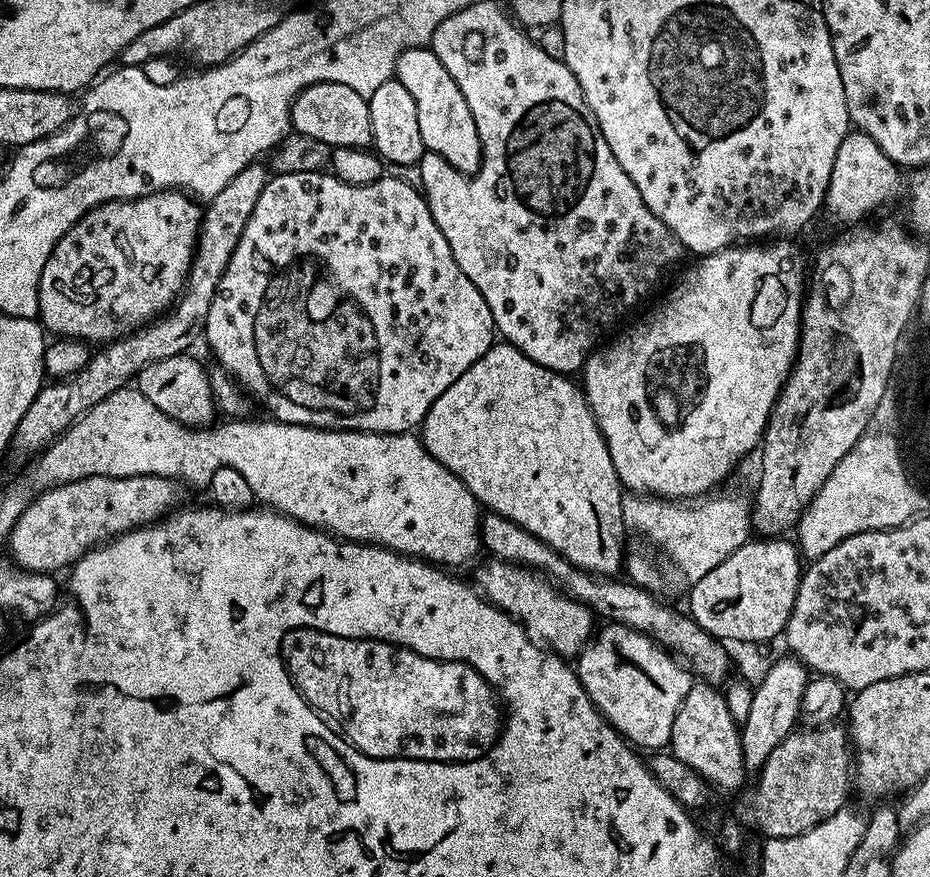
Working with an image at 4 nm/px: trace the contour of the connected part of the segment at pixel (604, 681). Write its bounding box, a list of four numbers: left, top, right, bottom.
[574,623,693,749]

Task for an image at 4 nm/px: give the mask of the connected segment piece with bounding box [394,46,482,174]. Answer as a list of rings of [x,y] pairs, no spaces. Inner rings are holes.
[[[431,47],[411,48],[396,60],[395,79],[406,86],[414,106],[418,106],[418,131],[427,151],[438,154],[450,166],[465,174],[475,174],[480,170],[481,154],[478,130],[474,126],[474,114],[458,90],[458,82],[450,78],[450,70],[432,53]]]

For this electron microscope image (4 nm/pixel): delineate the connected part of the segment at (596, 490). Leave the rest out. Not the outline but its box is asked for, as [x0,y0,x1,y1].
[422,342,626,578]

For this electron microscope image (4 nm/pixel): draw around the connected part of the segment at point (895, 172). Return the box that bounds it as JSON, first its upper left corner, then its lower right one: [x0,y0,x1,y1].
[826,130,901,224]

